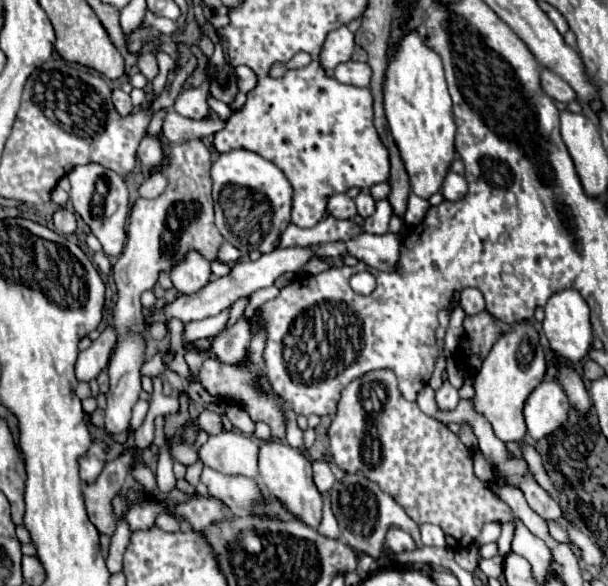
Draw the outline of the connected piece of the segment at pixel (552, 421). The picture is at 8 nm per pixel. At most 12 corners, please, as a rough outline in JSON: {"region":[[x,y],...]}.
{"region":[[556,381],[540,383],[524,405],[528,435],[548,437],[568,419]]}

